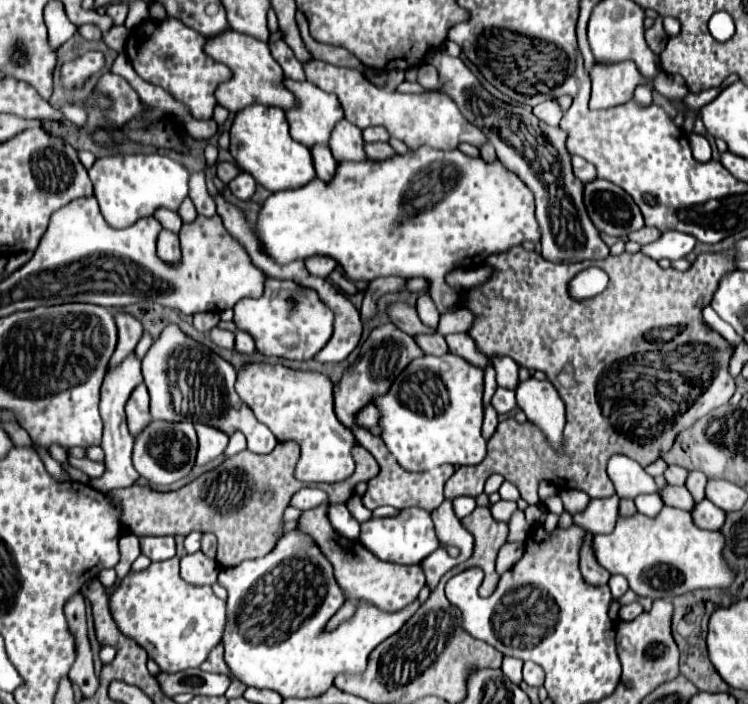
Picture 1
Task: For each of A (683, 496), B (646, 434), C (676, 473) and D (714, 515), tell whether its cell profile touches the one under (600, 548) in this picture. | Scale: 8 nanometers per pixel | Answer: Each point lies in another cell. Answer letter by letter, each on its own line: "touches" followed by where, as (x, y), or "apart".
A: touches (678, 508)
B: apart
C: apart
D: touches (700, 526)

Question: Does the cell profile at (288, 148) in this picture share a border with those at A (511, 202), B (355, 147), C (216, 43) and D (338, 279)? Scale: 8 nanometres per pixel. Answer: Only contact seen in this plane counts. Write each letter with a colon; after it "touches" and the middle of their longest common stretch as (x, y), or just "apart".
A: touches (294, 187)
B: apart
C: touches (261, 104)
D: apart

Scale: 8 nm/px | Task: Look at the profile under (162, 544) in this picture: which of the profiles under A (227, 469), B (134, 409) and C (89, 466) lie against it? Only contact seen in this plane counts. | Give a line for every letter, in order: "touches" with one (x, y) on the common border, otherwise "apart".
A: touches (158, 535)
B: apart
C: apart

